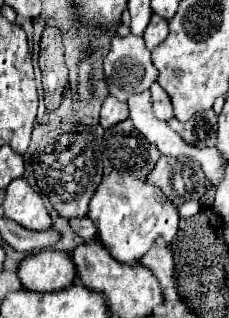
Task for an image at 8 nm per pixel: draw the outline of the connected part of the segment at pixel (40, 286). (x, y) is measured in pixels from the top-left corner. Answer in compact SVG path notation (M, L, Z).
M43 250L23 258L17 266L19 280L31 292L55 292L75 282L75 264L67 252Z

